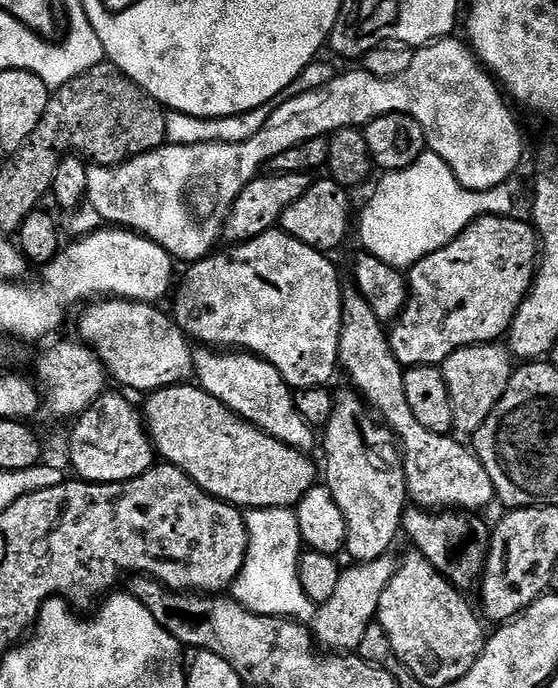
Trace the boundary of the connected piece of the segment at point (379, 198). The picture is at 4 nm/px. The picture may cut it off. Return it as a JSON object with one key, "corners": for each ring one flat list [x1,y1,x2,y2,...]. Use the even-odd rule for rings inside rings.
{"corners":[[430,150,421,151,420,156,408,167,385,171,382,176,384,177,377,182,364,213,361,216,359,213,358,228,360,224,363,251,397,270,407,270,434,250,446,247,480,216,506,216,513,211,512,192,508,186,487,188,481,192,464,188,458,182,458,178,454,178,450,166,446,166,446,162,442,162,442,158,438,158,438,154]]}

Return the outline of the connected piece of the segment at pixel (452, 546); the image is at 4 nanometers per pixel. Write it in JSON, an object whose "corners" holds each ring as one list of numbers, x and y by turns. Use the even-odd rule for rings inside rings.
{"corners":[[408,506,404,510,402,532,412,539,411,547,425,556,442,578,458,589,475,589,484,572,490,535,490,524,480,516,483,515,472,510,425,510]]}

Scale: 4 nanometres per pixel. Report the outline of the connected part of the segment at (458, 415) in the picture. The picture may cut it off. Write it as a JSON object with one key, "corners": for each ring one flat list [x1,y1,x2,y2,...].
{"corners":[[500,342,471,344,469,348,459,348,454,354,447,356,442,371,452,407,452,428,474,434,480,429,490,410,494,410,510,382,514,371,514,357]]}

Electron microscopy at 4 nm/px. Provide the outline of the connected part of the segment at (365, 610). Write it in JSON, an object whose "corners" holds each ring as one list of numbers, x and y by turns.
{"corners":[[381,558,367,562,356,562,341,571,337,585,330,598,315,609,310,621,310,632,316,635,320,644,325,644,328,650,356,650,362,642,362,634,368,625,377,619,376,611,382,596,394,571,391,559]]}

